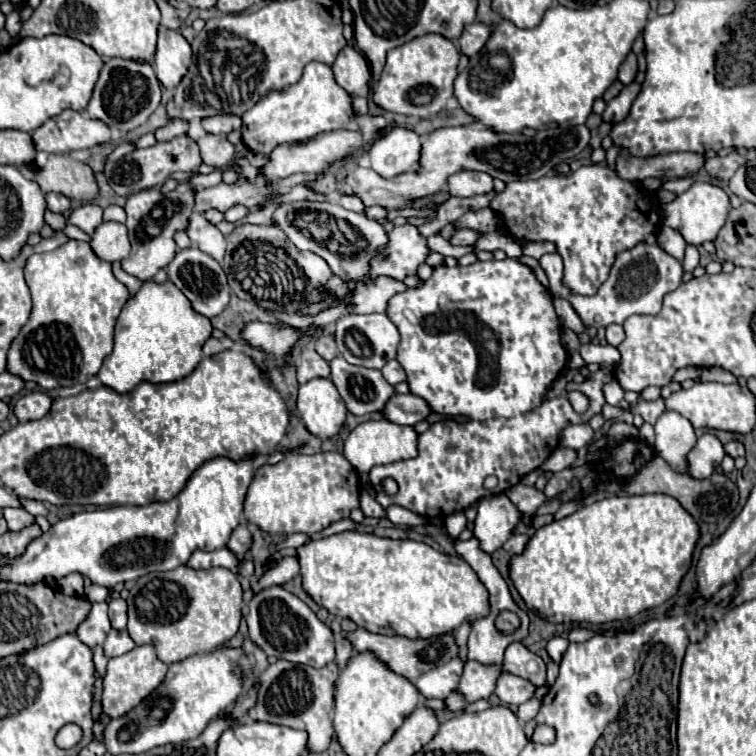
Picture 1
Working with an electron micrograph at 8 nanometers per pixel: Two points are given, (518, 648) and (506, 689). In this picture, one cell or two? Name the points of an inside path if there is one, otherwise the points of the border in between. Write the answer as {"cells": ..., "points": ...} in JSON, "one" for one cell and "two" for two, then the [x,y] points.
{"cells":"two","points":[[504,672],[512,673],[513,675],[519,677],[524,677],[525,679],[531,681],[531,683],[535,685],[535,687],[537,687]]}

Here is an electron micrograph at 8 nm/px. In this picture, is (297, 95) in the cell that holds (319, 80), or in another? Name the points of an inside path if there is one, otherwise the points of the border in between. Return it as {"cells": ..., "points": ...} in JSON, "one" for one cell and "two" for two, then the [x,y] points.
{"cells":"one","points":[[299,91]]}

